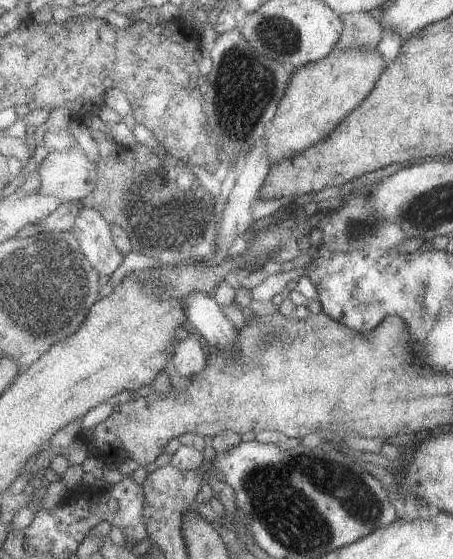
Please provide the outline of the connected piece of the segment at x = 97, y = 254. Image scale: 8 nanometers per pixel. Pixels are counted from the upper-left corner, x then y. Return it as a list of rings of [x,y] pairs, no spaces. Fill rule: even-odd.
[[[84,206],[74,232],[81,240],[86,257],[100,274],[111,277],[120,268],[125,255],[117,246],[112,223],[100,210]]]

